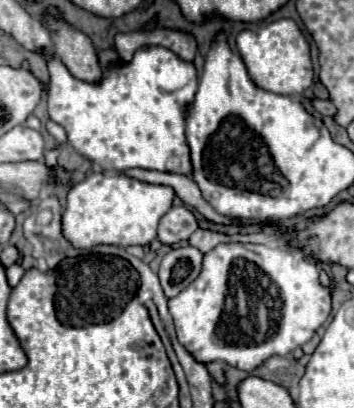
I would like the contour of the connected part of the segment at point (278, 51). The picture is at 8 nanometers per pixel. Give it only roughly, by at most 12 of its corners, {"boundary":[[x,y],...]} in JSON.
{"boundary":[[293,19],[241,31],[237,49],[265,91],[313,83],[311,49]]}

